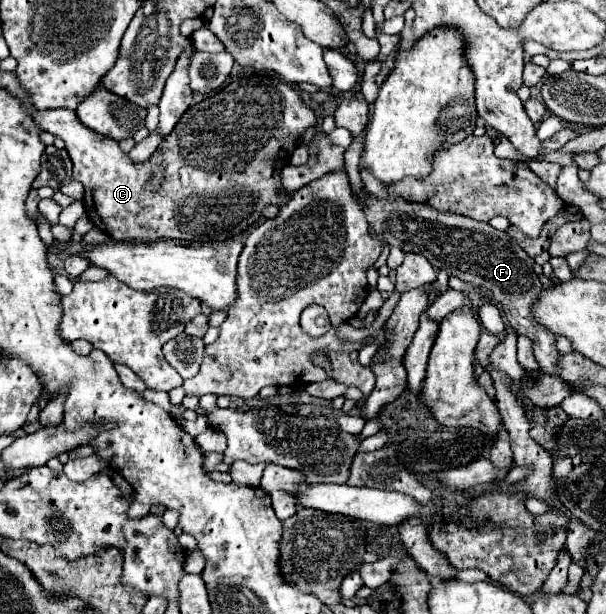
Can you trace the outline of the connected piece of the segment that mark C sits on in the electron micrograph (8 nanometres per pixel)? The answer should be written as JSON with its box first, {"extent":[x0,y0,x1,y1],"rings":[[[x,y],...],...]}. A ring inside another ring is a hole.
{"extent":[34,73,318,243],"rings":[[[254,73],[250,77],[234,79],[216,95],[192,105],[176,123],[174,131],[162,141],[156,153],[162,159],[160,163],[130,163],[128,153],[124,153],[114,139],[102,137],[96,131],[82,127],[82,121],[76,117],[76,111],[70,109],[38,111],[34,115],[44,131],[54,133],[66,143],[66,151],[74,163],[72,179],[84,185],[82,203],[90,221],[108,233],[114,241],[144,243],[158,239],[214,243],[244,233],[248,227],[258,223],[262,211],[268,205],[284,205],[290,201],[292,193],[286,193],[280,179],[282,169],[288,165],[290,155],[300,145],[304,131],[318,125],[316,113],[304,103],[300,93],[290,87],[290,83],[284,83],[284,79],[278,79],[274,73]],[[154,167],[164,167],[162,183],[156,189],[144,189],[146,179],[150,179],[154,173]]]}

